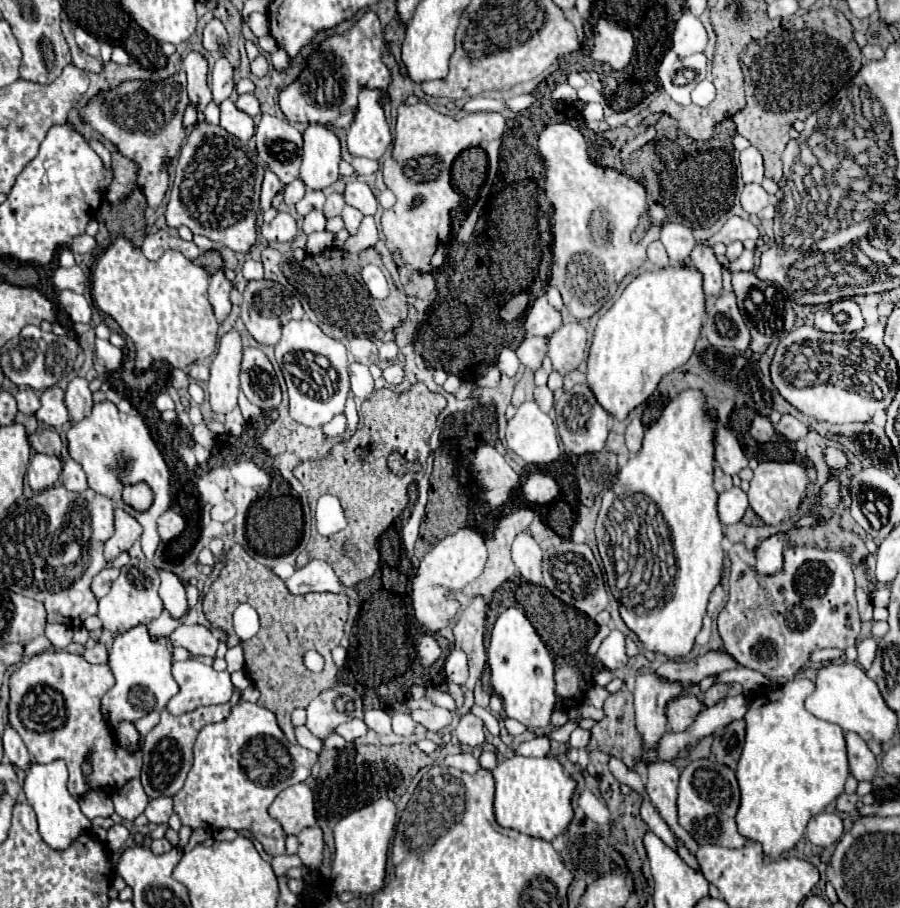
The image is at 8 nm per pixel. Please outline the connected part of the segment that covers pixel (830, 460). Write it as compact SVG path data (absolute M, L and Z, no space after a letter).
M827 448L825 450L825 458L827 458L827 464L833 466L833 468L841 468L847 464L847 458L841 450L835 450L835 448Z

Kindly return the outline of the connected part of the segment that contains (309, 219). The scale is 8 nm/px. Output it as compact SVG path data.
M313 210L303 218L303 232L311 234L311 232L319 232L325 230L325 216L321 210Z

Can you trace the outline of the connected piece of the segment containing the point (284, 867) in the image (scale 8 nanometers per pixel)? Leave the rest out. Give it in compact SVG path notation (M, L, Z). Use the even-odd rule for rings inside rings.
M287 854L274 856L270 863L277 877L287 873L292 867L303 865L298 855L287 856Z

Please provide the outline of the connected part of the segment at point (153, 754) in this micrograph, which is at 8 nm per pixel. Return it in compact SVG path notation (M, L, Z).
M235 690L233 698L219 706L201 706L193 712L185 712L181 716L173 716L167 708L161 712L161 722L147 734L145 746L143 746L143 770L141 770L141 784L149 798L159 796L175 796L185 782L185 776L193 764L193 744L199 734L199 730L205 724L215 724L225 720L229 712L233 710L233 704L241 700L241 692Z

